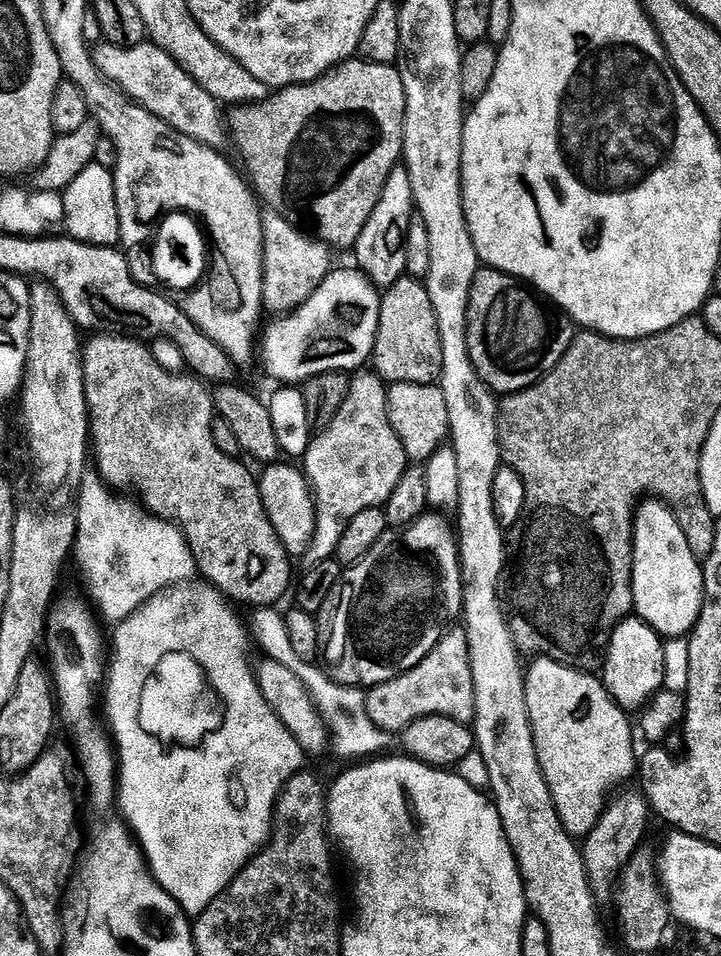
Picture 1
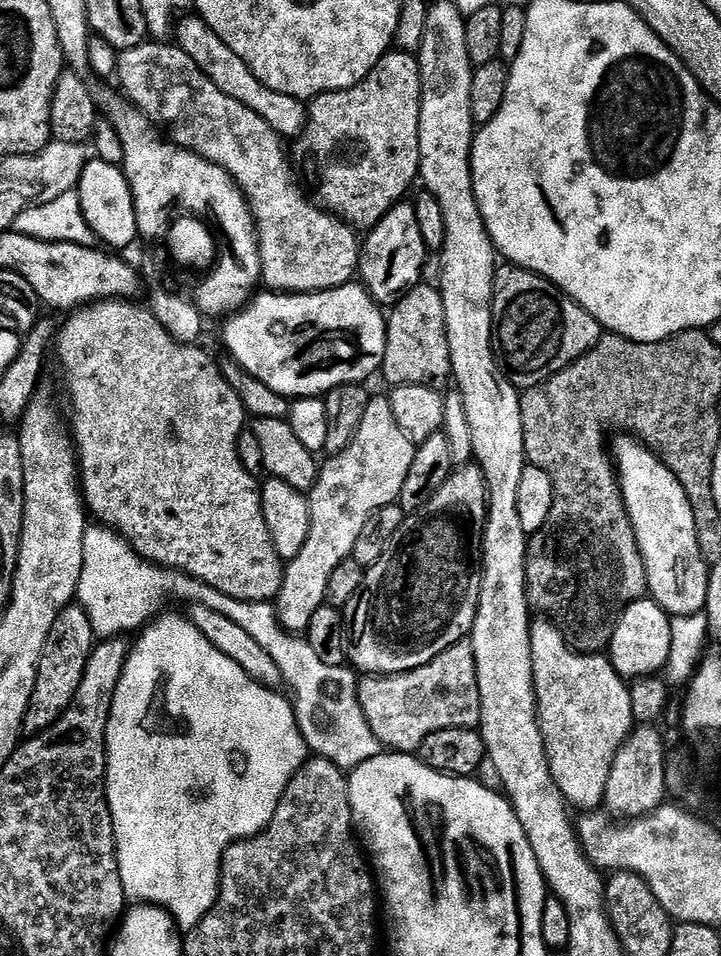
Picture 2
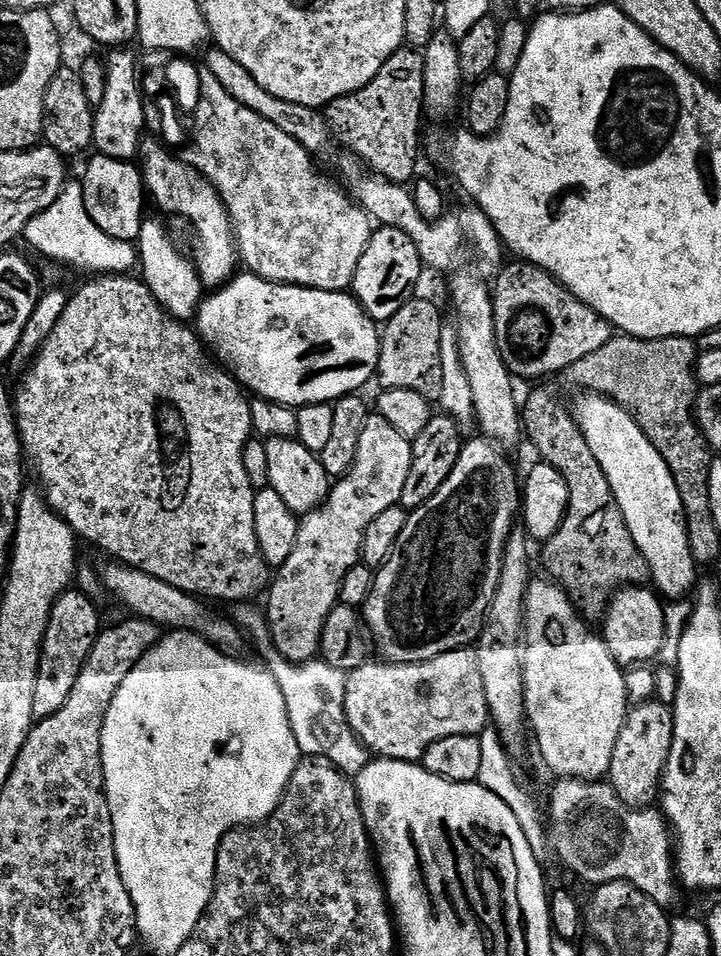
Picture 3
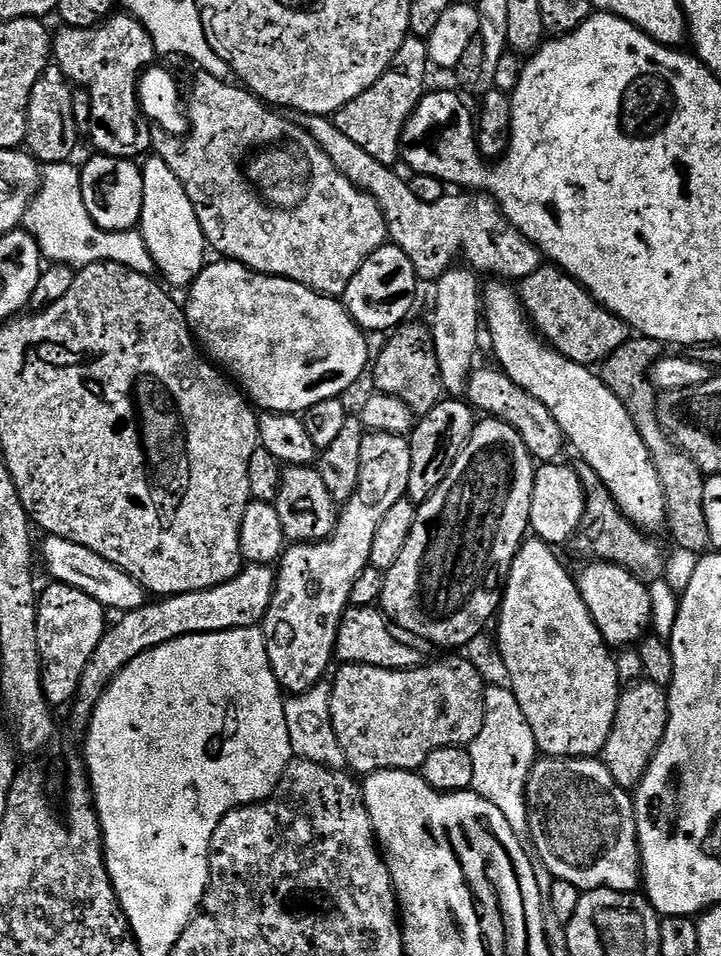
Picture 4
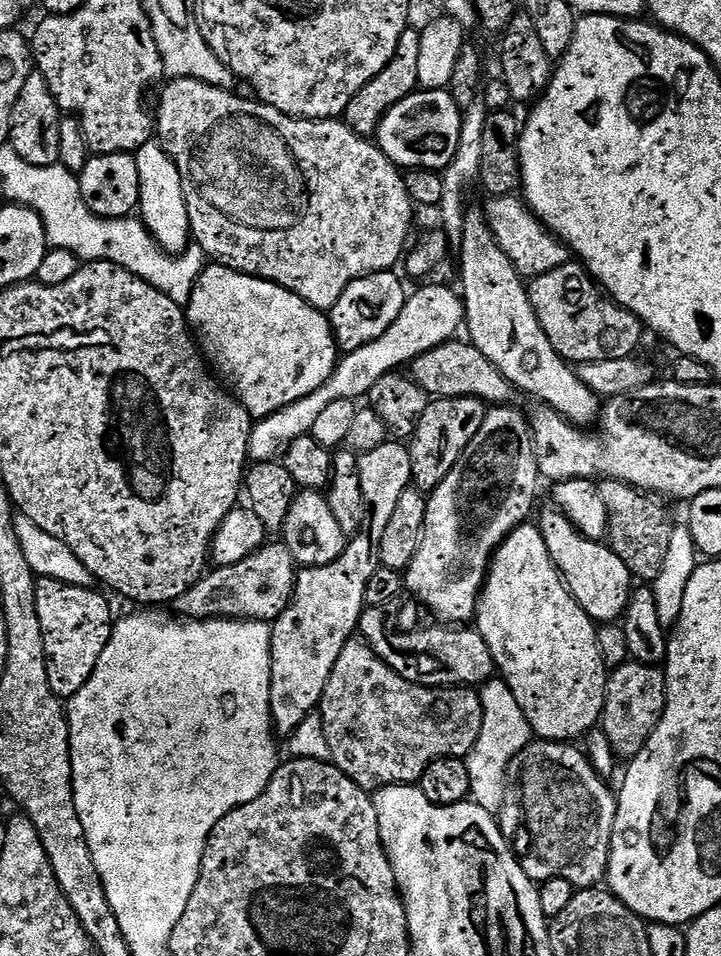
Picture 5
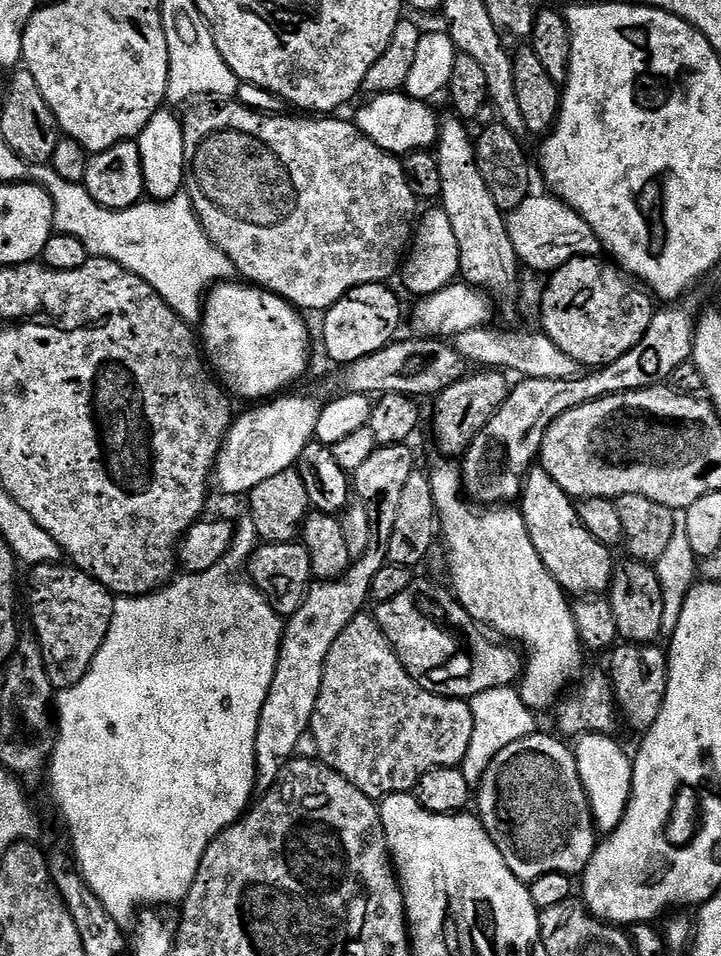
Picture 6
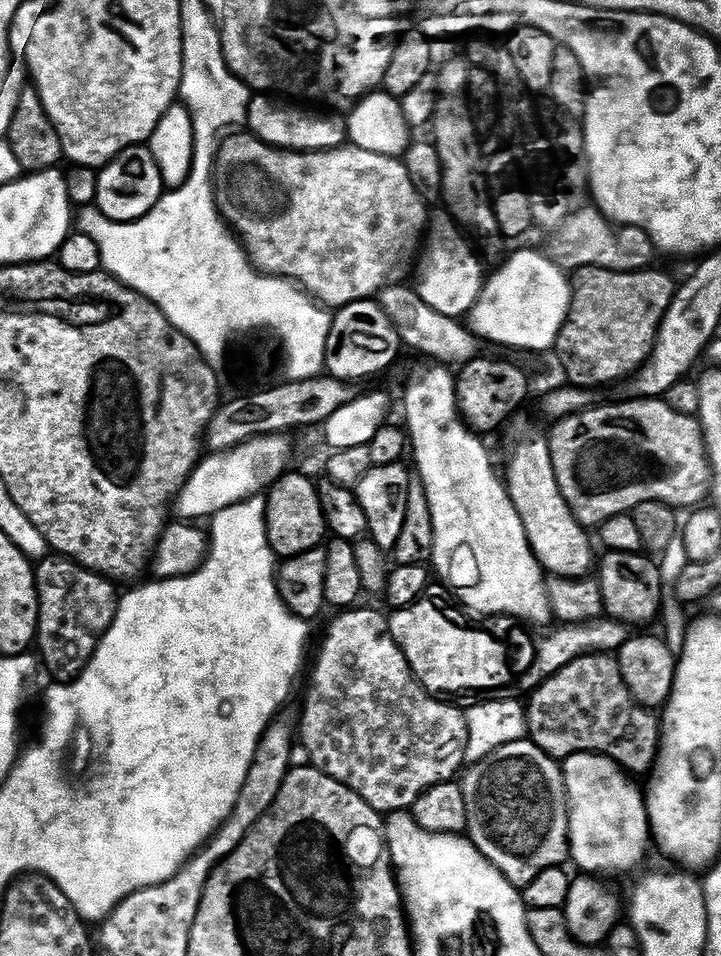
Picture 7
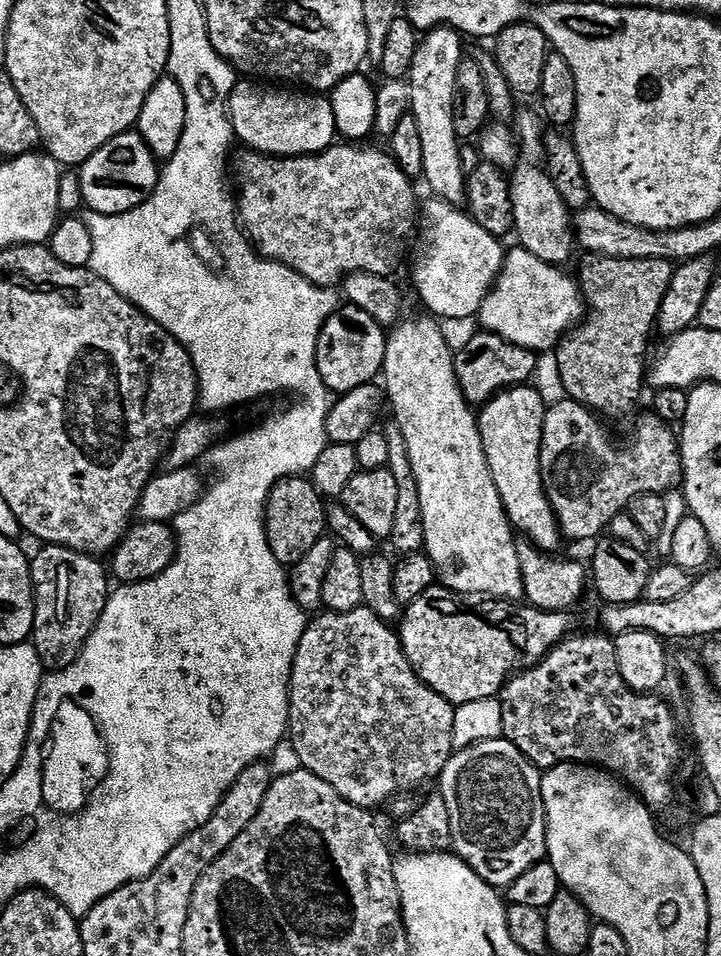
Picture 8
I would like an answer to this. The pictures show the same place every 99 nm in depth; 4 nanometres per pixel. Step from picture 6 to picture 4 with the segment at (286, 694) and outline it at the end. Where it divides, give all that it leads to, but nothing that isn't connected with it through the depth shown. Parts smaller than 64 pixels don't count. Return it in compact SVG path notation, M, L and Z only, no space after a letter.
M358 493L353 494L343 505L336 521L336 529L327 540L315 544L292 544L285 551L276 572L276 593L268 612L264 616L262 631L266 650L270 658L270 666L276 675L281 689L288 694L308 692L325 679L328 667L334 664L336 655L336 639L340 622L349 607L352 598L352 587L364 568L370 564L370 550L374 546L374 522L378 522L380 512L364 512L356 507L359 500L364 500Z

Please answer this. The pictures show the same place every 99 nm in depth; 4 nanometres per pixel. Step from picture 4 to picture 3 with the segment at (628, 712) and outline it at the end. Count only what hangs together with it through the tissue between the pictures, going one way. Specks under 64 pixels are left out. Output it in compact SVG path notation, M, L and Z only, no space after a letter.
M657 700L635 705L628 713L611 756L608 783L621 805L629 808L651 807L659 797L665 766L673 746L673 709Z

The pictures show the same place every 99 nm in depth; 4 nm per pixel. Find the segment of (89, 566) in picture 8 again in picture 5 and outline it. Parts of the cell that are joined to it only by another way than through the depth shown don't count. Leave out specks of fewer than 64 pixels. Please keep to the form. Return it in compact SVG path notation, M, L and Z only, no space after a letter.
M54 578L37 579L36 593L38 594L38 622L42 622L42 642L46 646L46 674L50 682L50 690L61 700L67 702L90 682L94 670L98 666L98 658L102 658L102 650L112 637L114 615L108 600L95 587L67 585L66 582L56 581Z

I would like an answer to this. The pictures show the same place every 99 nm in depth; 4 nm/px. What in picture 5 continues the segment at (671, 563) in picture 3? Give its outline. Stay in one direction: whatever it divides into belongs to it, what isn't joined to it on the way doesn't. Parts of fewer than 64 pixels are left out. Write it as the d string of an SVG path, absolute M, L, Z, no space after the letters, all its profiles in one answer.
M469 211L465 218L465 234L462 236L461 252L458 255L460 261L460 288L464 302L464 324L466 332L468 328L467 339L512 384L513 389L529 392L539 403L547 404L549 408L571 420L577 426L592 426L597 423L598 417L602 412L602 400L596 393L586 387L581 382L579 375L574 371L573 365L569 361L562 359L554 350L550 338L542 330L542 326L536 317L534 306L528 297L528 289L525 281L514 268L514 262L510 260L506 253L497 243L497 237L488 225L488 220L483 211Z

